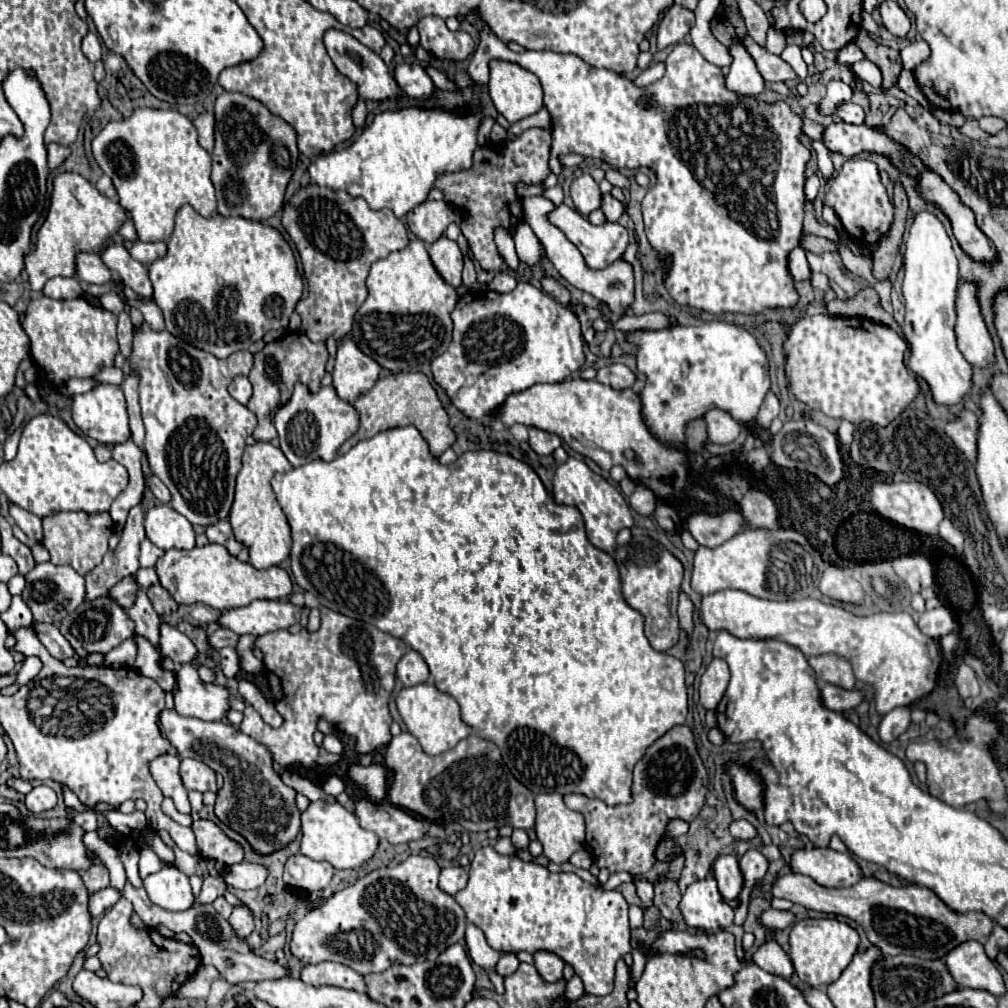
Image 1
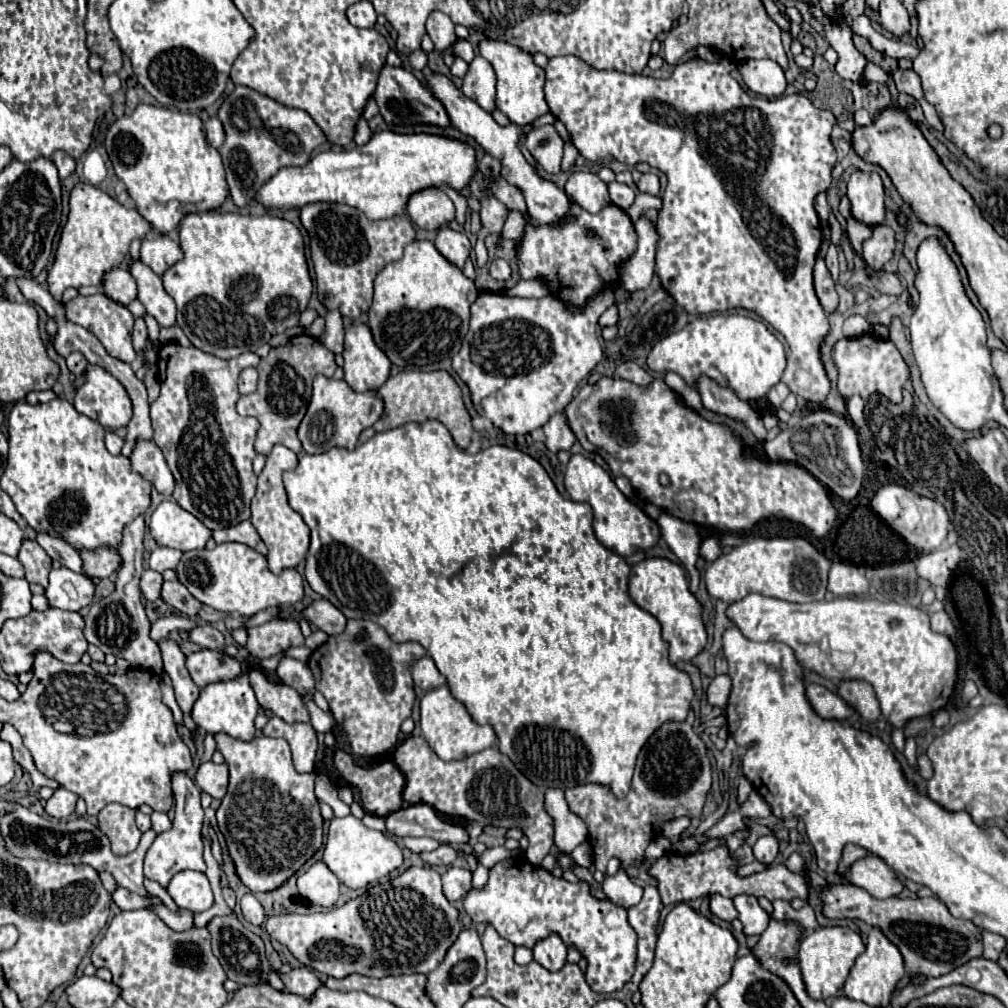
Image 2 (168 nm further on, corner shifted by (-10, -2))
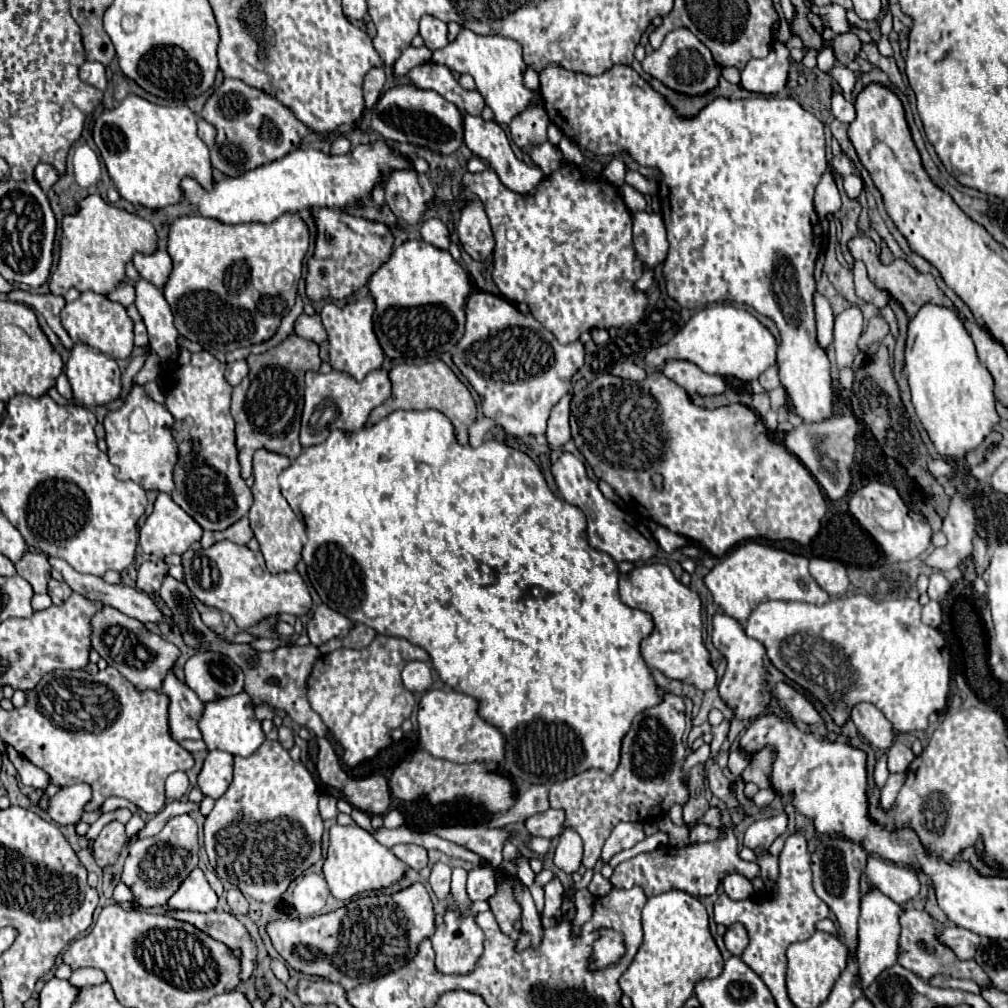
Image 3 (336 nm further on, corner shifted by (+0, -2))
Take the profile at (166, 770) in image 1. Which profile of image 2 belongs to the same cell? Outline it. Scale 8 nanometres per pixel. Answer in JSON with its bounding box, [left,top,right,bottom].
[145,771,205,887]

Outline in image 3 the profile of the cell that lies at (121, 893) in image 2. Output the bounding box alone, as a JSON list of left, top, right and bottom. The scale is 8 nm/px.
[169,909,257,982]

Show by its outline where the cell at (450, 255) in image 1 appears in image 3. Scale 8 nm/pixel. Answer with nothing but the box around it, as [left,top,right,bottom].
[421,219,449,249]

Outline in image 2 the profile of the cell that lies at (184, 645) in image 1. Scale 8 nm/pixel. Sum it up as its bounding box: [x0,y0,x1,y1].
[187,649,241,687]

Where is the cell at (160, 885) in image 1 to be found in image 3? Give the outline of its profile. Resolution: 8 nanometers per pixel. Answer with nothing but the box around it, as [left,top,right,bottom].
[169,867,219,913]

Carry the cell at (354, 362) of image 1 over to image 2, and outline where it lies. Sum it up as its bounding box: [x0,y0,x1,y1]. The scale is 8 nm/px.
[343,325,391,393]

